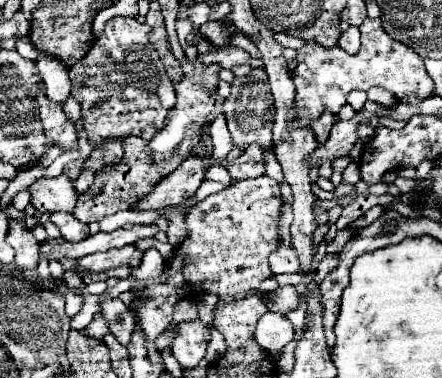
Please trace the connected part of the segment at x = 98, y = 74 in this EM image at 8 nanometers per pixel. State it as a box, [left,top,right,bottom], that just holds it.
[70,17,176,149]

